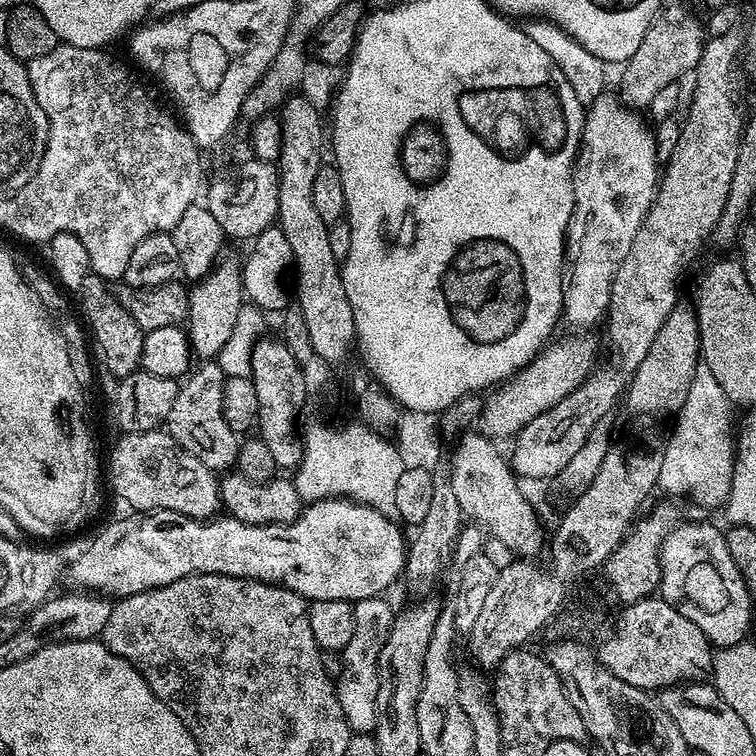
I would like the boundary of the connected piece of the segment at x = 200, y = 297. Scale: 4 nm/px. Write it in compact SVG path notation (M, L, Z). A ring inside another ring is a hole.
M222 254L216 260L215 266L202 279L191 285L188 294L186 331L193 353L201 361L208 362L216 358L219 351L222 350L222 346L225 345L227 338L233 333L238 312L246 304L243 291L244 273L239 255L236 257Z

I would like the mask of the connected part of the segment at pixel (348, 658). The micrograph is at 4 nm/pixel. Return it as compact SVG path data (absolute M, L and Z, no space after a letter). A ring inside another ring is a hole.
M383 595L371 596L365 600L357 600L352 605L354 610L354 635L346 642L344 651L339 653L340 680L335 681L338 694L338 706L342 706L342 714L348 727L356 734L375 733L378 714L378 690L380 689L380 655L382 646L386 646L386 638L392 629L394 608L384 601Z

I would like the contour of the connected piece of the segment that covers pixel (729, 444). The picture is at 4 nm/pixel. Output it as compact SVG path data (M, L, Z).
M703 362L696 367L694 381L682 409L673 419L672 434L663 445L662 466L659 467L659 489L676 496L688 496L696 503L710 508L725 505L728 500L730 486L733 484L733 463L736 460L735 437L732 432L732 404L728 400L718 378L710 372Z

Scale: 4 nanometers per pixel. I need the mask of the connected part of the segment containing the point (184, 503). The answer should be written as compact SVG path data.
M166 430L155 432L129 432L112 448L112 457L106 460L106 480L112 483L116 496L129 504L129 509L140 514L149 512L177 512L192 520L210 520L221 511L220 480L212 469L202 466L194 454L186 454L178 442Z

